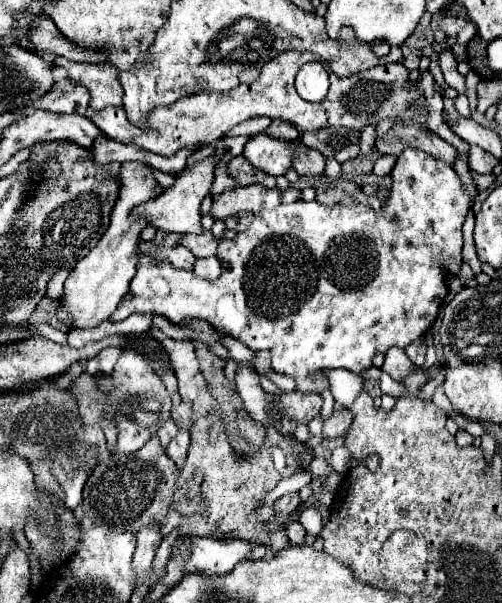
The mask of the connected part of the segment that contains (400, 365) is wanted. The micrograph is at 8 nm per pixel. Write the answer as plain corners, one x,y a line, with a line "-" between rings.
393,348
385,354
385,362
381,366
383,372
387,372
393,380
403,382
411,372
415,372
417,368
413,366
413,362
407,358
403,348

